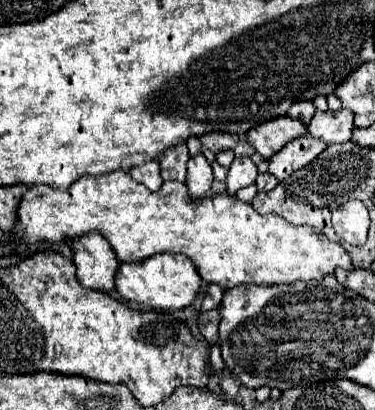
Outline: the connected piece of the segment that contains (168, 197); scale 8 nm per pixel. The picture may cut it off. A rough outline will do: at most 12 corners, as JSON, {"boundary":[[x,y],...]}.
{"boundary":[[124,171],[34,185],[16,239],[92,229],[120,261],[182,253],[224,289],[356,269],[312,227]]}

